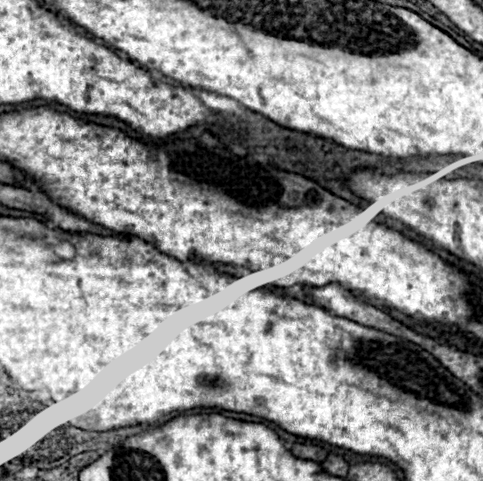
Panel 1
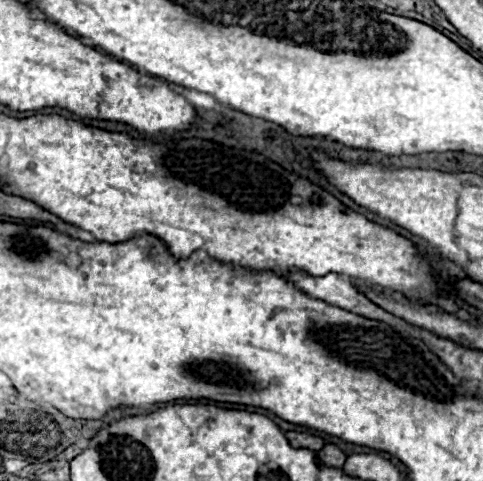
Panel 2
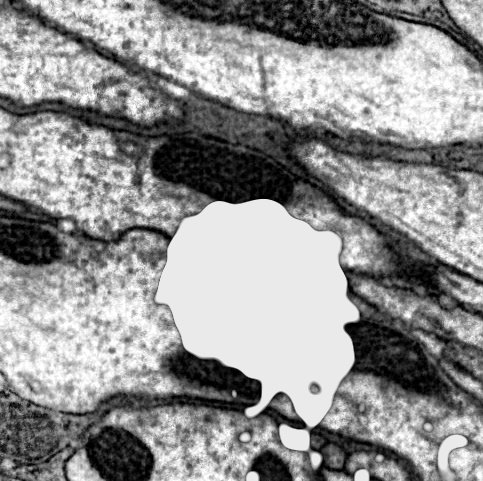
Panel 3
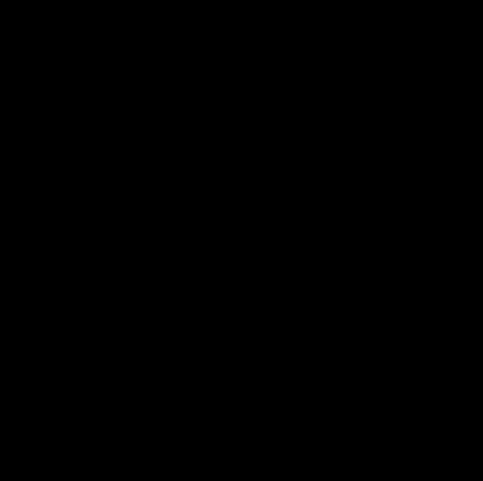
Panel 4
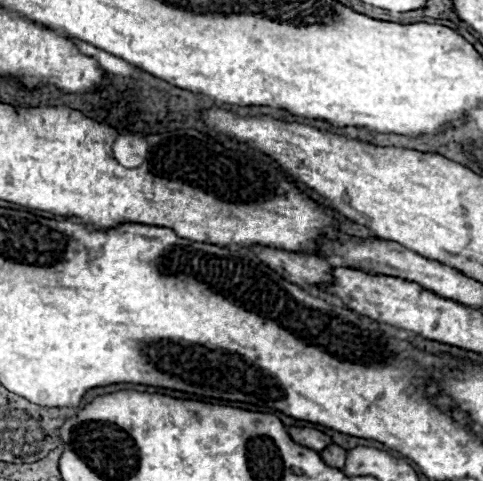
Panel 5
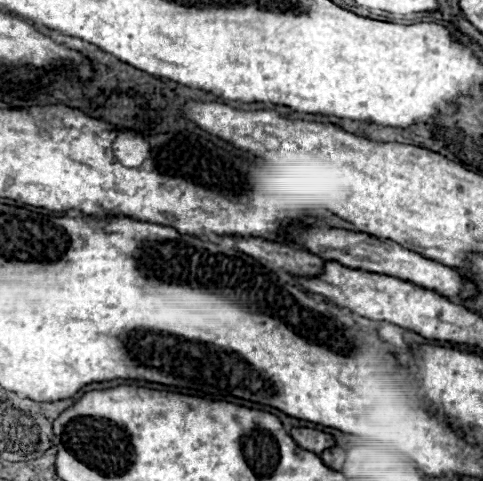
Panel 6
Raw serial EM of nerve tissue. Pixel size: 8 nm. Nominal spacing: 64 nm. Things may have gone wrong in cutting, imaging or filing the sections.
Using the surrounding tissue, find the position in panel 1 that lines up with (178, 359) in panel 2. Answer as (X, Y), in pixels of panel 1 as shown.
(184, 367)

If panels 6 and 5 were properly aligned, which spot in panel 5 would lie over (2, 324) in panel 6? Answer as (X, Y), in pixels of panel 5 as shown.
(2, 324)

